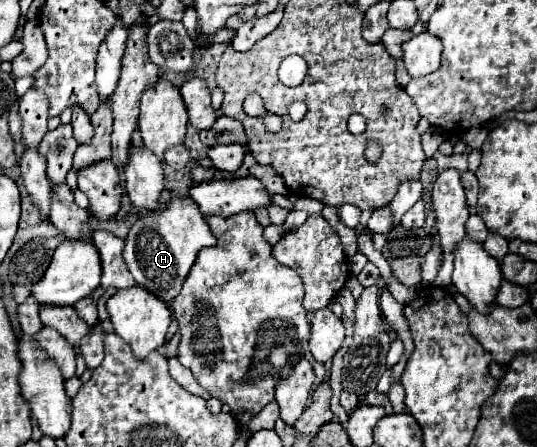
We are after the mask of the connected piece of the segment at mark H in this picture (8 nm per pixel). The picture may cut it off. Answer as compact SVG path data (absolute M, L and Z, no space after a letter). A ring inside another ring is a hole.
M173 196L165 210L161 210L157 216L149 214L139 218L129 228L125 236L123 260L127 262L127 268L139 286L151 290L151 294L157 294L169 304L171 298L179 294L181 284L197 258L197 252L205 246L215 246L215 242L217 238L211 234L203 214L199 212L199 206L189 196Z

